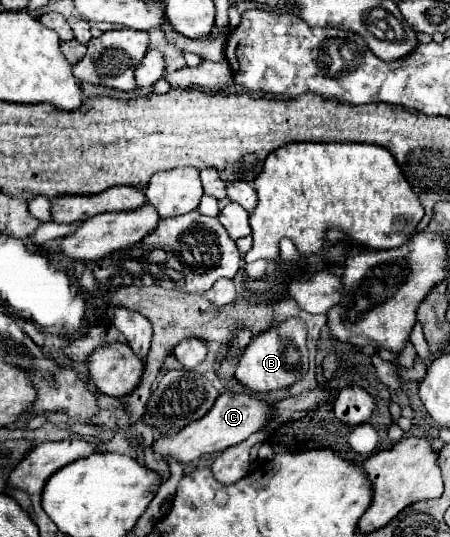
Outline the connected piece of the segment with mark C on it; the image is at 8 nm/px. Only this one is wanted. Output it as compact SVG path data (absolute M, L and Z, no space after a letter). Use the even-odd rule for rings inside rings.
M224 392L218 396L218 400L214 402L214 406L210 408L210 412L184 426L180 432L176 434L166 434L160 436L158 440L152 442L152 452L160 458L164 458L166 462L170 458L178 460L178 462L192 462L204 454L214 454L214 452L222 452L242 440L246 440L250 434L258 432L264 426L264 420L268 418L268 404L264 400L258 400L254 396L248 394L234 394L234 392Z

